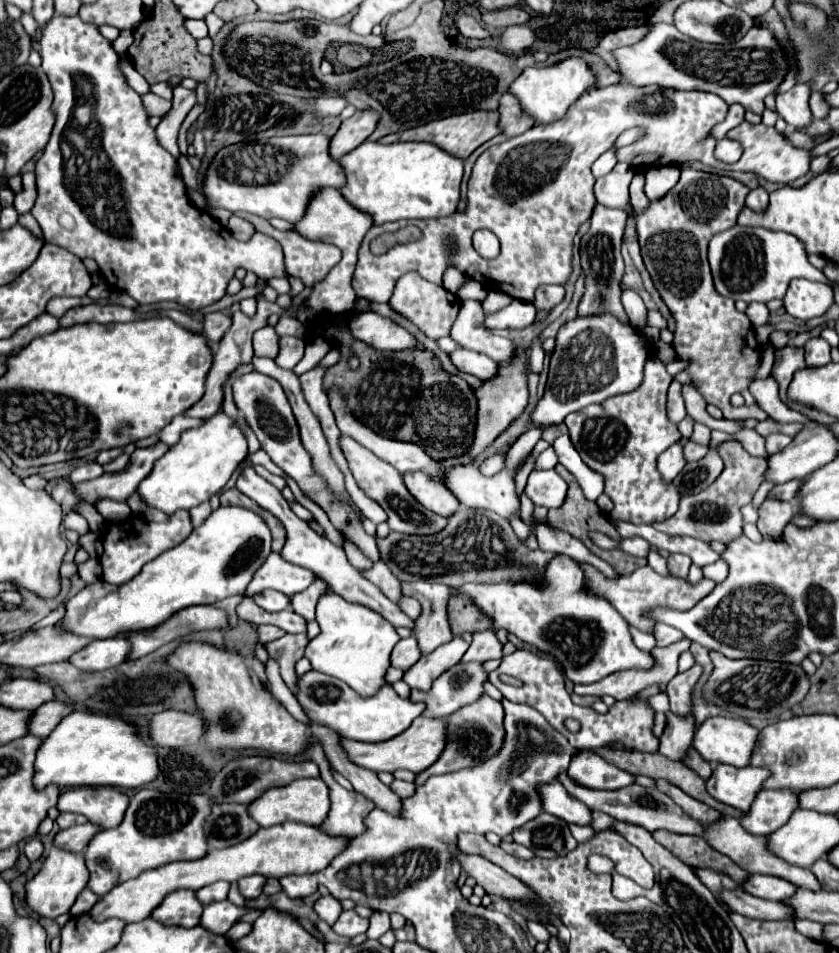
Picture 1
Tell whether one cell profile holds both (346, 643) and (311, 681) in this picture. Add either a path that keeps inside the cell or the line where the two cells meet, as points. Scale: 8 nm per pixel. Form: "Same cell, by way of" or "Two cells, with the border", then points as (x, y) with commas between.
Two cells, with the border (311, 669), (314, 669), (316, 672), (326, 673), (328, 676), (333, 676), (345, 682), (354, 692), (357, 692), (357, 695), (363, 698), (372, 696)

